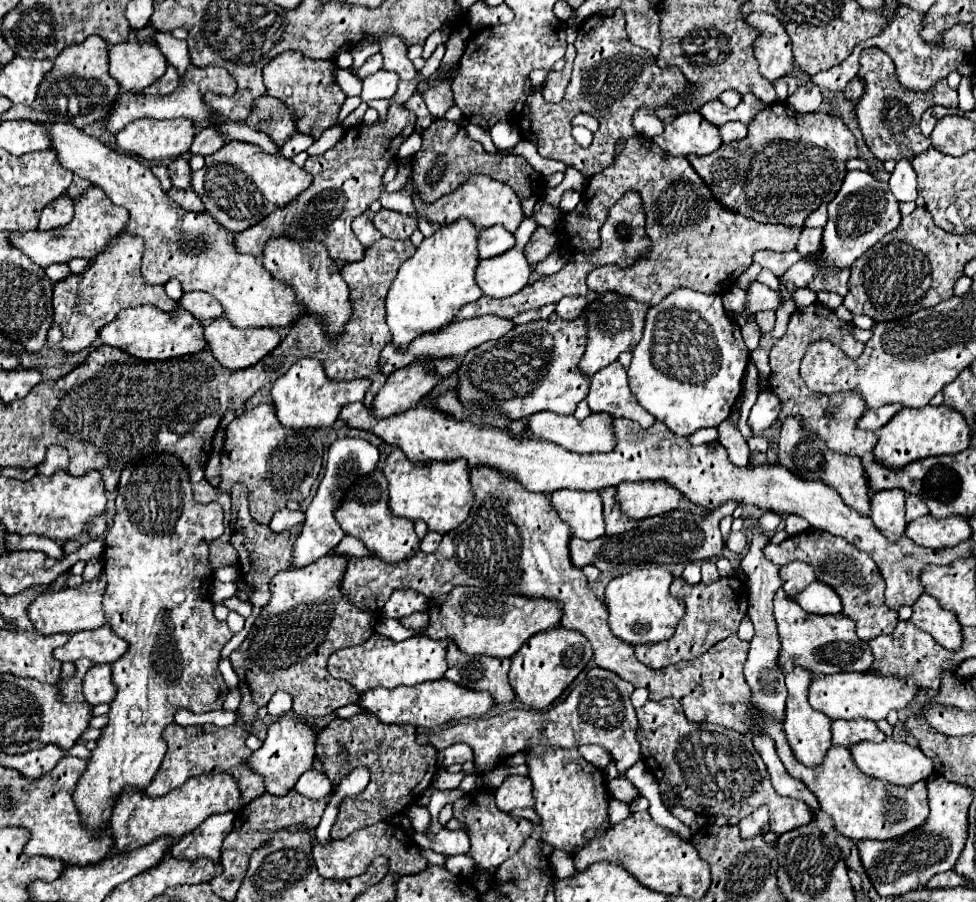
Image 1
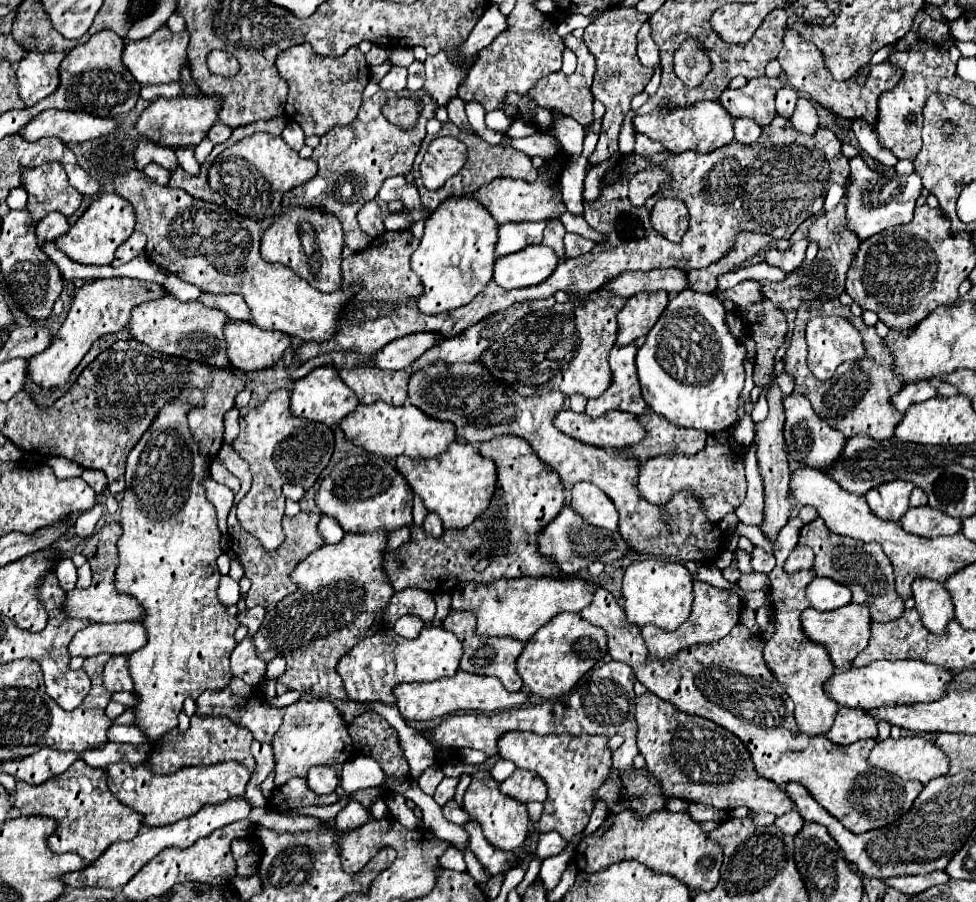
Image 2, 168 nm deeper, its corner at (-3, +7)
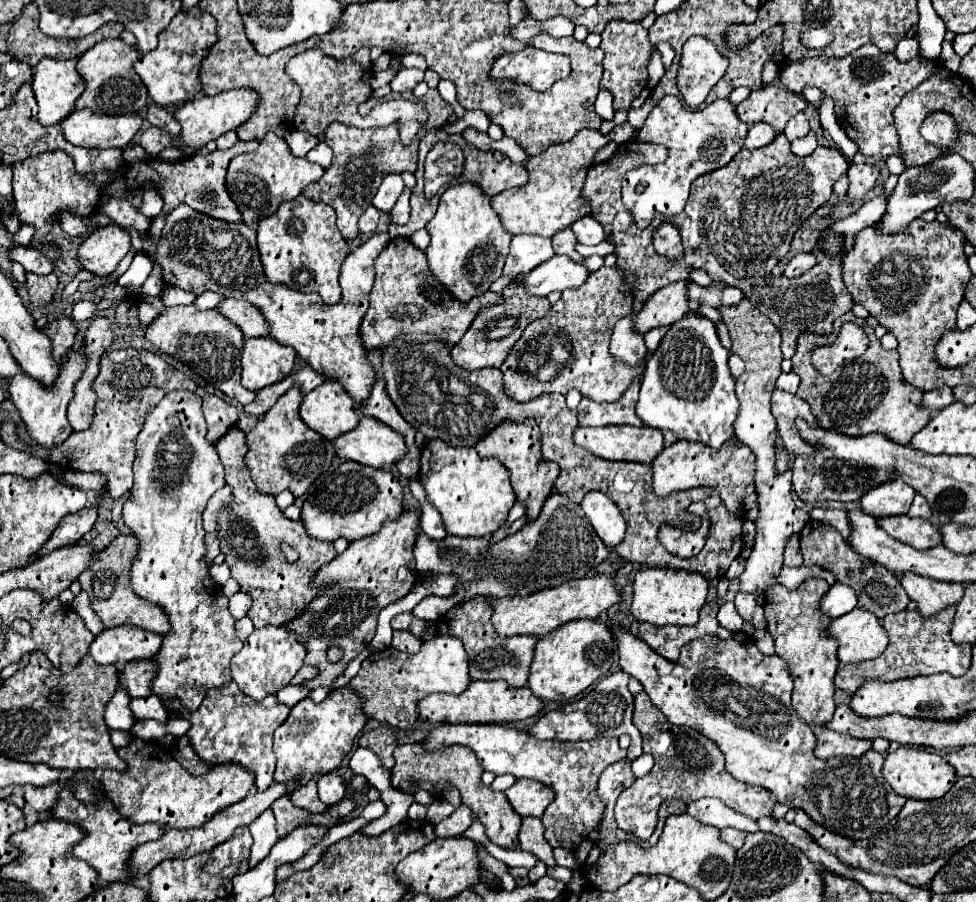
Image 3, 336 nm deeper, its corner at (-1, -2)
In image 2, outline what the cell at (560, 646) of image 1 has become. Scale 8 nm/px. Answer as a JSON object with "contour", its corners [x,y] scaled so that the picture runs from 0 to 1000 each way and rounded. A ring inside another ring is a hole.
{"contour":[[[575,680],[556,693],[540,713],[530,733],[536,759],[556,775],[571,775],[583,768],[589,757],[622,726],[620,700],[589,680]]]}

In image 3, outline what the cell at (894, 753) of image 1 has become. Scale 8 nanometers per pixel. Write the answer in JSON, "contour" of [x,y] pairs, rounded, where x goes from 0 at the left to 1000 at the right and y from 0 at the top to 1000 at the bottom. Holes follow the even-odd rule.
{"contour":[[[923,827],[921,831],[917,831],[907,840],[905,863],[911,867],[917,880],[938,887],[960,887],[968,882],[981,867],[981,858],[976,849],[966,838],[942,829],[927,829],[927,827]]]}

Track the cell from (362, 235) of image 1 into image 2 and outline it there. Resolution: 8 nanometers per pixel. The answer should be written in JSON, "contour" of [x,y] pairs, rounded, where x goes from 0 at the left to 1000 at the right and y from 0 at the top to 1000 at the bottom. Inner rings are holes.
{"contour":[[[378,223],[378,225],[374,225],[374,227],[368,232],[366,245],[368,245],[370,256],[376,258],[378,263],[386,263],[386,261],[394,258],[390,232],[388,232],[388,227],[386,227],[384,223]]]}

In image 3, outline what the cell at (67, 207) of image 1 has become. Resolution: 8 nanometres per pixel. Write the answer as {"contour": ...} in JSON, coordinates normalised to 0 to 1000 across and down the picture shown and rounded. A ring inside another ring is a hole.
{"contour":[[[46,273],[42,277],[28,275],[28,279],[22,279],[22,275],[15,275],[9,279],[7,288],[19,290],[28,302],[34,304],[52,304],[56,297],[56,286],[60,284],[60,275]]]}

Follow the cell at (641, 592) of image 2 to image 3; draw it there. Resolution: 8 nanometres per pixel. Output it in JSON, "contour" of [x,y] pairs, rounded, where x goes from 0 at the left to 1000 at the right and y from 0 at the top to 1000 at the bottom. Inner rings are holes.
{"contour":[[[661,630],[651,636],[649,645],[647,681],[655,690],[667,690],[671,694],[710,694],[716,687],[716,676],[724,667],[726,645],[712,634],[690,630]]]}

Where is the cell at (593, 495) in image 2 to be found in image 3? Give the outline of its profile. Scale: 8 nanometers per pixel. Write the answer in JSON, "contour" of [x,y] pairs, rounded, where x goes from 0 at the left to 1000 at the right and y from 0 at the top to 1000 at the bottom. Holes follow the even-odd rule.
{"contour":[[[603,545],[599,548],[599,554],[595,557],[606,583],[614,592],[614,596],[620,601],[620,605],[628,608],[632,605],[640,594],[640,574],[634,568],[632,559],[624,554],[618,545]]]}

